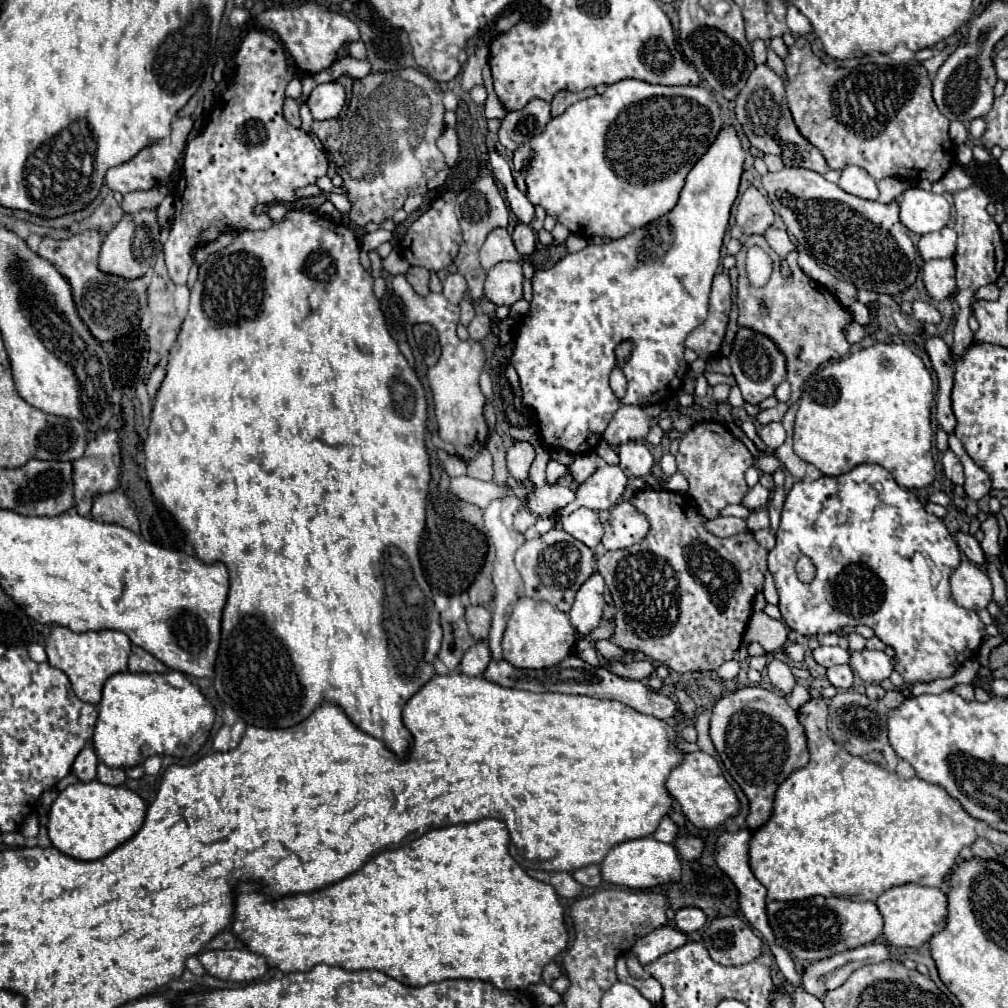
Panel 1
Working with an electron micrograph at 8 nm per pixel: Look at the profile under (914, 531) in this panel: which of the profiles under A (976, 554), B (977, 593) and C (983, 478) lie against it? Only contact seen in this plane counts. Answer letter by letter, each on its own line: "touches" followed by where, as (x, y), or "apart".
A: touches (956, 543)
B: touches (953, 597)
C: apart

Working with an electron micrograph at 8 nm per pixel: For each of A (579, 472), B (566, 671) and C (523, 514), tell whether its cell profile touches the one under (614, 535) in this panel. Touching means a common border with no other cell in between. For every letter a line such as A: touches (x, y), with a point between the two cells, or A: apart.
A: apart
B: apart
C: apart

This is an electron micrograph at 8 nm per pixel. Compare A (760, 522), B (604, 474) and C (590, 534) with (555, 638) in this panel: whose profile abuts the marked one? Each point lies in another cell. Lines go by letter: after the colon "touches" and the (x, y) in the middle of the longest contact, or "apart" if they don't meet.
A: apart
B: apart
C: apart

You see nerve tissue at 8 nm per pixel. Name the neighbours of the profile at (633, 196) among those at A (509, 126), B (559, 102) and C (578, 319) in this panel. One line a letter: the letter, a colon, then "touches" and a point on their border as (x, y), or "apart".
A: touches (533, 136)
B: touches (573, 103)
C: touches (678, 196)

